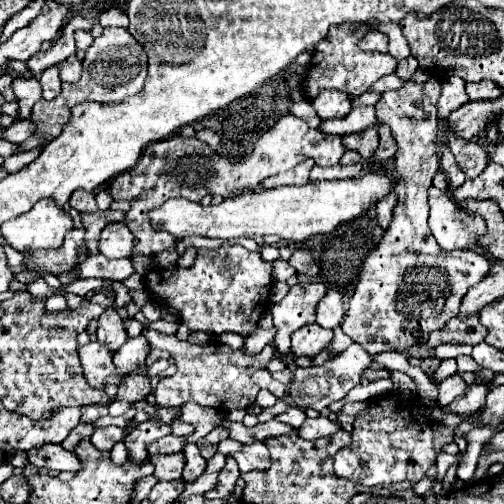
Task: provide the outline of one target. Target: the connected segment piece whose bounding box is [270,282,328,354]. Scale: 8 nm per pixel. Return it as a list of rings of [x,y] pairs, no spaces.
[[[322,282],[296,284],[280,302],[270,308],[274,326],[278,328],[274,344],[280,354],[290,352],[290,336],[296,330],[300,330],[304,324],[316,322],[316,304],[326,296],[326,292],[328,288]]]

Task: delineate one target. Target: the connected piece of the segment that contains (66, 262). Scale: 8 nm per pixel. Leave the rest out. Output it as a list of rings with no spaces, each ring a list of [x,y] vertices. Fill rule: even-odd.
[[[72,228],[58,250],[40,250],[40,252],[28,254],[28,260],[24,266],[28,270],[34,268],[34,270],[44,270],[48,274],[62,274],[76,268],[78,250],[86,252],[84,228]]]

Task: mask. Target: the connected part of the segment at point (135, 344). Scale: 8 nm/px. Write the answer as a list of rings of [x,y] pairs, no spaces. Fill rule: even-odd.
[[[144,334],[130,338],[116,354],[114,354],[114,364],[120,374],[130,374],[136,372],[138,366],[146,364],[146,356],[150,350],[150,342]]]

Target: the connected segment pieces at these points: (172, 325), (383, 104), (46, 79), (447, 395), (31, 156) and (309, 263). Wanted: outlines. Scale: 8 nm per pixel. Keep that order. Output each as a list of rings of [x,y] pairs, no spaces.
[[[160,319],[156,322],[150,323],[149,326],[163,334],[175,335],[175,333],[177,332],[179,328],[179,323],[178,322],[168,322],[163,319]]]
[[[430,78],[426,82],[406,82],[400,90],[384,92],[376,102],[376,120],[380,124],[388,124],[398,142],[396,152],[396,196],[398,204],[394,208],[392,224],[384,232],[380,244],[366,256],[360,272],[360,280],[356,284],[354,296],[350,298],[348,316],[342,322],[342,330],[354,342],[362,344],[368,354],[378,352],[398,352],[406,350],[412,344],[422,344],[428,340],[428,334],[440,330],[452,316],[458,316],[464,294],[488,276],[490,260],[482,254],[468,250],[442,250],[428,228],[428,188],[432,186],[434,174],[440,170],[438,158],[438,98],[440,98],[440,82]]]
[[[52,66],[52,68],[48,68],[46,72],[42,72],[38,76],[38,80],[42,84],[42,98],[52,100],[52,98],[56,98],[60,94],[60,84],[62,82],[60,82],[60,76],[58,74],[60,74],[60,68],[58,66]]]
[[[452,374],[450,378],[446,378],[440,386],[438,386],[438,404],[440,406],[448,406],[452,404],[452,400],[456,400],[458,396],[462,396],[466,390],[466,382],[458,376],[458,374]]]
[[[34,148],[34,150],[28,150],[28,152],[20,152],[20,154],[14,154],[14,156],[10,156],[10,158],[4,160],[4,166],[2,166],[2,168],[4,168],[8,174],[14,174],[14,172],[22,170],[26,164],[30,164],[32,160],[36,160],[38,154],[40,154],[40,148]]]
[[[295,250],[288,262],[290,262],[290,266],[294,266],[298,270],[298,274],[306,274],[306,276],[318,276],[320,274],[321,268],[309,250]]]

